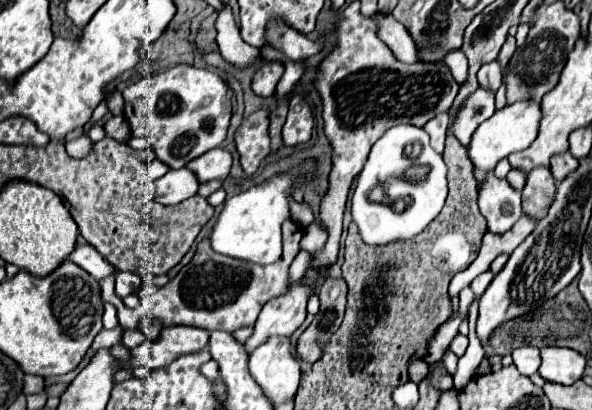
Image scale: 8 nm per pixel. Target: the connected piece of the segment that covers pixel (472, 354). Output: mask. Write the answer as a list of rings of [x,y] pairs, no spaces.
[[[474,301],[469,308],[469,345],[466,349],[466,353],[460,357],[458,361],[458,371],[456,371],[456,379],[454,379],[454,385],[458,389],[462,389],[472,377],[474,377],[474,369],[476,369],[482,357],[486,356],[478,337],[476,337],[475,326],[478,318],[478,302]]]

